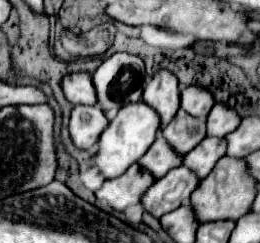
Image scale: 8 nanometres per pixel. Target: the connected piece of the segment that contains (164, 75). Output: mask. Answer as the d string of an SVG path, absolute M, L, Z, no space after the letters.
M169 70L157 72L147 80L143 90L143 102L149 104L161 120L161 128L171 122L175 112L179 110L179 88L177 78Z

